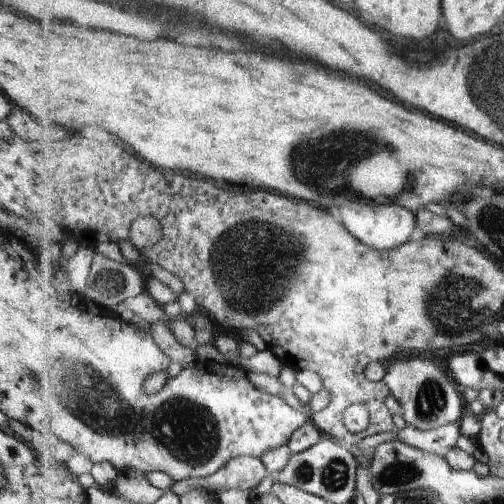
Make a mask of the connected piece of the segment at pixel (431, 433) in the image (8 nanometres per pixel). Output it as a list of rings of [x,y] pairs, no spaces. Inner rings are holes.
[[[460,423],[448,425],[424,431],[407,424],[406,427],[393,430],[397,440],[418,448],[421,451],[435,453],[441,457],[447,456],[457,446],[457,440],[461,436]]]

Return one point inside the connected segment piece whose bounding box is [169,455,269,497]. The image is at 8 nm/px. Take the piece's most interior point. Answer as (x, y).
(246, 472)

